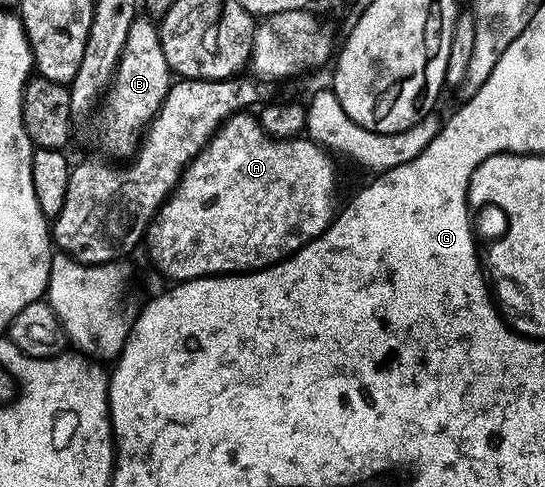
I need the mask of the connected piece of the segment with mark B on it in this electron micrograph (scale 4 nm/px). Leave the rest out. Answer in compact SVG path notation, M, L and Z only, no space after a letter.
M137 16L125 38L115 77L105 93L99 116L99 144L111 156L130 157L173 83L173 73L161 49L159 30L147 16Z

